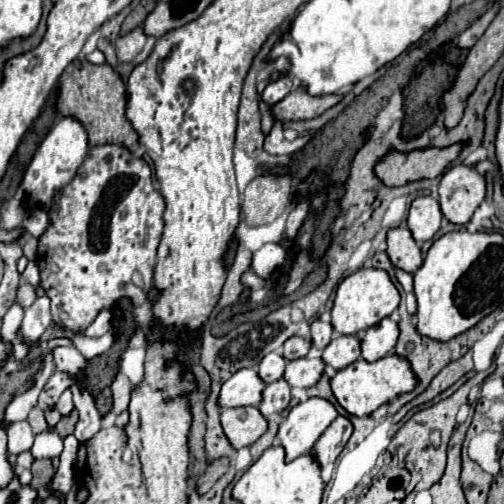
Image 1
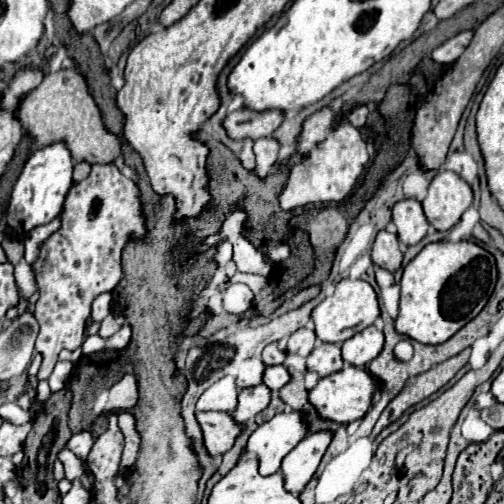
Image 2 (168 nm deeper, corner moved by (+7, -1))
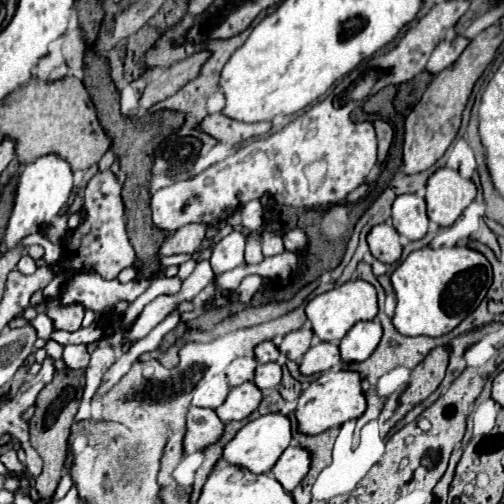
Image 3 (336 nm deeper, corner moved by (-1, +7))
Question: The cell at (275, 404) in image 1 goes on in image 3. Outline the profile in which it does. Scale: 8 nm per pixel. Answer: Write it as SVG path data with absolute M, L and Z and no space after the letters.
M244 382L244 384L240 384L240 386L230 390L226 402L216 408L216 414L224 422L244 420L244 418L248 418L258 408L262 398L264 396L262 396L260 388L256 388L256 384Z

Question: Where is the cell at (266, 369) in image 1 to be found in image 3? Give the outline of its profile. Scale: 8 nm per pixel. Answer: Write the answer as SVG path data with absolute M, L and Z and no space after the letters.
M240 356L226 368L226 378L230 386L240 386L252 380L252 372L256 372L256 356Z

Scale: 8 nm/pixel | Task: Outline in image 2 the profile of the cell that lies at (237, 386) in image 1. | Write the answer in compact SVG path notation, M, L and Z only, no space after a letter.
M224 376L218 382L214 382L196 402L196 410L224 410L232 412L236 408L236 380L232 376Z

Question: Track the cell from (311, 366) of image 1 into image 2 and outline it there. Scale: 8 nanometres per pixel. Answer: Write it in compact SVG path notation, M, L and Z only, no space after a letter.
M280 364L280 366L268 366L264 370L264 376L262 376L262 382L270 388L270 390L280 390L286 382L290 380L286 368Z

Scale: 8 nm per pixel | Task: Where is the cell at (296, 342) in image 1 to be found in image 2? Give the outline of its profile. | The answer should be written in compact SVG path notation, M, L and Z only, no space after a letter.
M268 344L264 350L262 350L262 360L266 366L272 366L272 364L282 364L286 358L286 352L280 350L276 344Z

